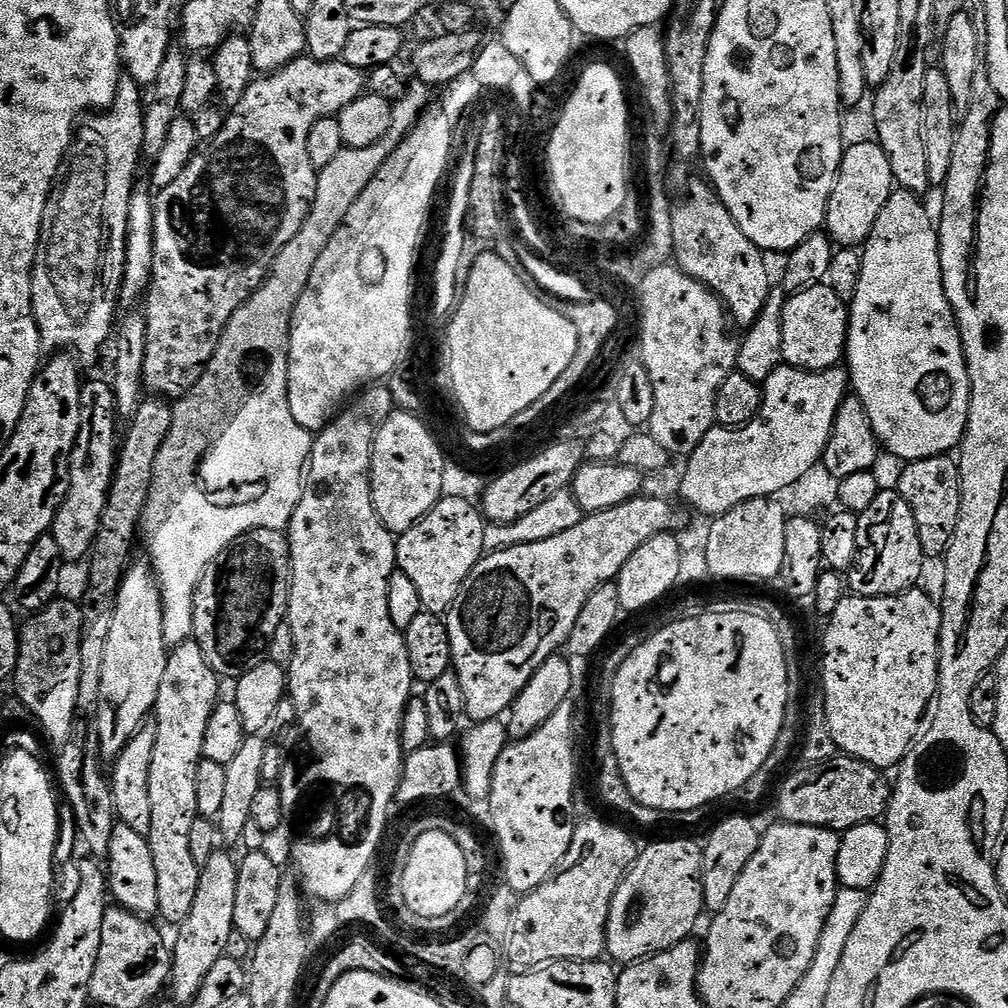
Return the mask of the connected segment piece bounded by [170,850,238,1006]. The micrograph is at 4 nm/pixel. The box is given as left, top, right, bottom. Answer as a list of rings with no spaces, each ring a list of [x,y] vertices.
[[[217,850],[213,853],[210,862],[203,864],[200,869],[200,881],[198,882],[198,890],[194,894],[194,906],[190,906],[190,914],[186,914],[186,918],[178,926],[177,932],[180,933],[176,936],[176,948],[174,944],[171,949],[170,990],[172,988],[173,998],[184,1006],[191,1005],[192,999],[202,986],[202,978],[206,978],[206,974],[210,974],[214,962],[218,962],[218,958],[225,955],[226,938],[230,938],[230,934],[234,930],[234,893],[238,891],[237,867],[237,861],[235,859],[232,861],[223,850]]]

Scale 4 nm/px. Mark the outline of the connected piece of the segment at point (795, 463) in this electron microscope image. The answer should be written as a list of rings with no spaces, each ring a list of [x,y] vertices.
[[[779,366],[764,381],[762,391],[764,404],[751,422],[741,428],[713,427],[691,456],[687,457],[688,469],[680,480],[680,496],[694,511],[701,512],[707,518],[723,516],[748,500],[771,498],[778,490],[798,483],[812,466],[821,463],[834,430],[838,406],[842,406],[845,396],[849,395],[850,377],[840,366],[824,372],[806,372],[803,368]]]

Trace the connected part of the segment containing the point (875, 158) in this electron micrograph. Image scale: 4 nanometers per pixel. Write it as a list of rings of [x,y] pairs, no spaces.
[[[872,138],[860,140],[857,144],[849,143],[844,149],[838,178],[830,194],[826,221],[828,235],[841,248],[856,248],[867,244],[874,230],[874,222],[878,222],[878,214],[882,214],[882,206],[886,206],[893,191],[890,158],[880,143]]]

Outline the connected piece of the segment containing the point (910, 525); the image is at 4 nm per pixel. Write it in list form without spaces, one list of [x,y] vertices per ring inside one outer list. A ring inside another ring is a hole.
[[[882,490],[870,510],[859,513],[857,550],[850,588],[858,596],[897,596],[917,583],[926,557],[918,538],[918,522],[899,491]]]

